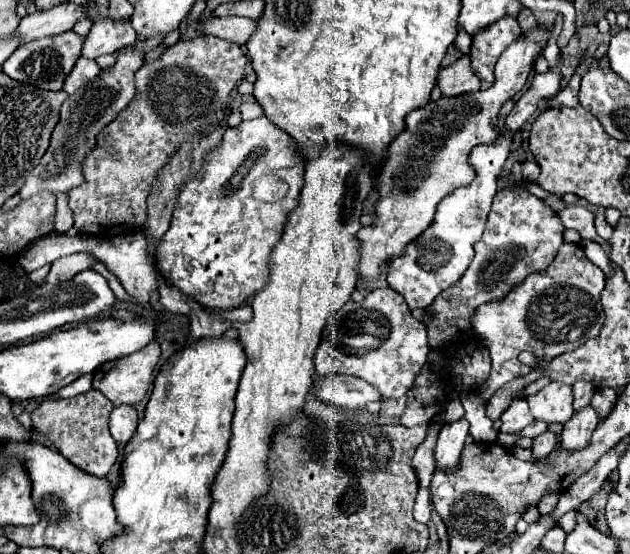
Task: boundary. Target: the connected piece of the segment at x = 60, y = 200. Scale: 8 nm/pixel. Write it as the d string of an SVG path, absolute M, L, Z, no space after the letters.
M57 194L57 216L55 216L55 230L65 234L73 226L73 214L67 204L67 194Z

